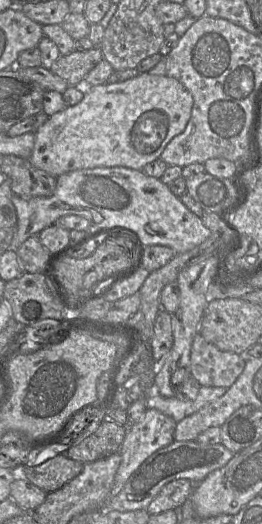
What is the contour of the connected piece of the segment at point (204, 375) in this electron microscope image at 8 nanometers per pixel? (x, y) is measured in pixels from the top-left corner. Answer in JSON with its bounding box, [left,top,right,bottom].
[190,333,246,387]

